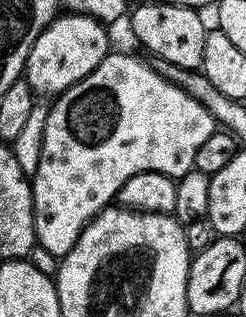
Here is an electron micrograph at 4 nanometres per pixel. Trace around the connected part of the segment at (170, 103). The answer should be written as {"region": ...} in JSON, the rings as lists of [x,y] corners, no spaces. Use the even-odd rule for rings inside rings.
{"region":[[[109,53],[82,81],[55,96],[52,108],[44,119],[44,132],[40,135],[40,160],[36,175],[31,176],[32,216],[39,250],[48,255],[63,257],[70,253],[83,229],[97,214],[119,196],[122,185],[134,173],[162,173],[181,179],[196,165],[196,154],[202,141],[218,129],[211,113],[194,97],[166,81],[147,62],[132,55]]]}

